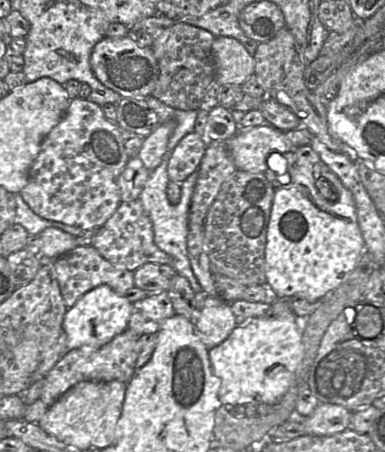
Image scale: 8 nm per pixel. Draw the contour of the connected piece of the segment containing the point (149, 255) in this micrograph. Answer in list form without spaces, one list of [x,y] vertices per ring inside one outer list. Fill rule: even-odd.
[[[140,199],[121,202],[113,215],[96,230],[92,246],[120,269],[135,271],[147,263],[172,266],[172,257],[160,250],[154,242],[153,225]]]

